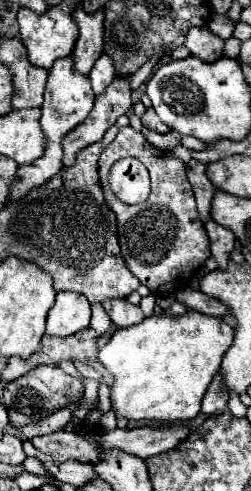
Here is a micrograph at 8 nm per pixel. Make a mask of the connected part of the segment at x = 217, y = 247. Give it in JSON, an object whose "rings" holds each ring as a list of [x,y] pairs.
{"rings":[[[211,217],[205,221],[205,229],[211,241],[211,255],[219,263],[219,269],[225,269],[229,263],[229,251],[235,247],[235,235],[231,229],[213,223]]]}

